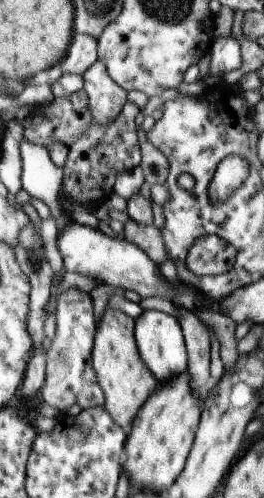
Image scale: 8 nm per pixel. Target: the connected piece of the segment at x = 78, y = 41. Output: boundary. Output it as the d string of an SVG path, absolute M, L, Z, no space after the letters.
M75 34L67 57L61 63L63 73L84 75L86 69L97 60L97 40L91 35Z

